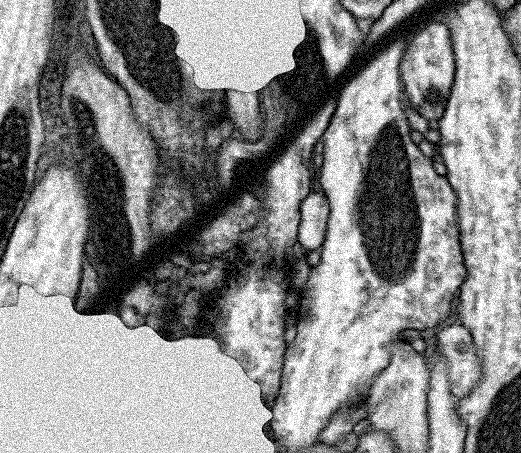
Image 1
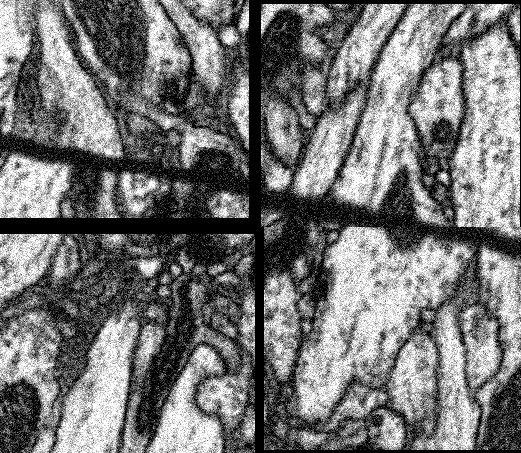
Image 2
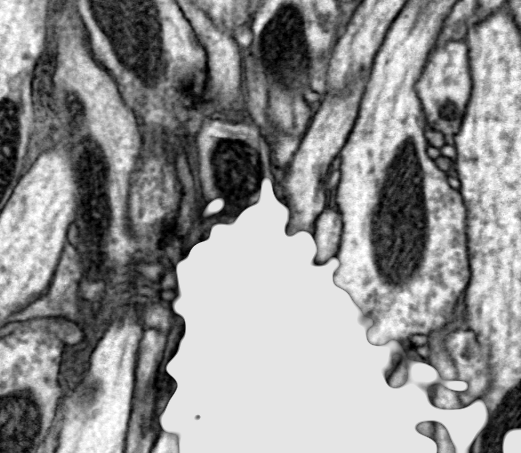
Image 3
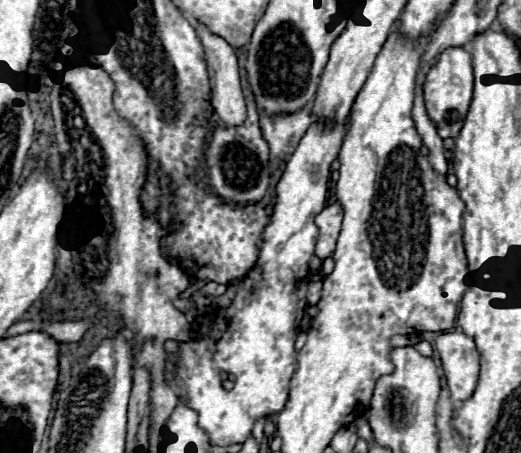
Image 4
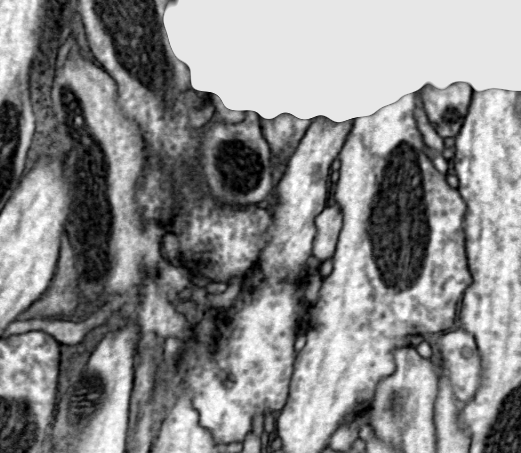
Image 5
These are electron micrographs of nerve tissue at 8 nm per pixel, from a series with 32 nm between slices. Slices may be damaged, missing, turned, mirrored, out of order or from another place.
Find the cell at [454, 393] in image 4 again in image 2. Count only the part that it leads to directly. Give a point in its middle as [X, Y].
[484, 356]

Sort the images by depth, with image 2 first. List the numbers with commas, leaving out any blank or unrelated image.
2, 3, 1, 5, 4

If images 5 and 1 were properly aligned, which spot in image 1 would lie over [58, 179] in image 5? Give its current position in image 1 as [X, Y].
[71, 192]

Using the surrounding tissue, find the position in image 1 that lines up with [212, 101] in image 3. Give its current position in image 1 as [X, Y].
[230, 119]

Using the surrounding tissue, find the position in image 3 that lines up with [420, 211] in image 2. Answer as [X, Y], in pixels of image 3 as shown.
[427, 179]

